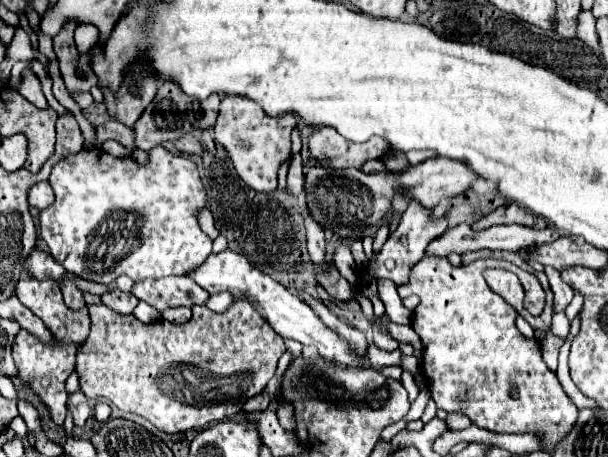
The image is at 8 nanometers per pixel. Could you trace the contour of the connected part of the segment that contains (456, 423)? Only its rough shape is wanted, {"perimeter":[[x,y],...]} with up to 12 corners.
{"perimeter":[[449,413],[445,421],[449,430],[461,430],[472,424],[461,413]]}

